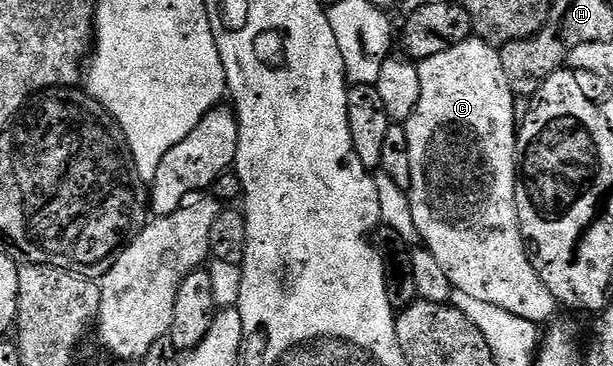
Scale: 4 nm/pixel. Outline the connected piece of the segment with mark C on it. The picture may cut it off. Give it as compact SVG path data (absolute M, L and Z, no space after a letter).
M470 38L459 42L459 46L451 46L451 50L443 50L443 54L435 54L431 58L417 64L419 70L419 106L411 118L404 121L407 134L407 150L411 154L411 182L407 189L411 218L415 222L415 230L423 245L439 264L446 278L453 283L456 291L471 294L471 298L479 298L479 302L489 302L491 306L499 306L499 310L507 310L519 318L533 321L541 326L554 319L553 311L558 311L559 305L552 294L543 286L533 269L533 261L527 251L525 237L521 235L521 223L517 217L515 206L515 190L517 189L517 130L519 127L519 108L513 105L515 89L507 82L507 74L503 74L503 62L500 51L485 40Z

